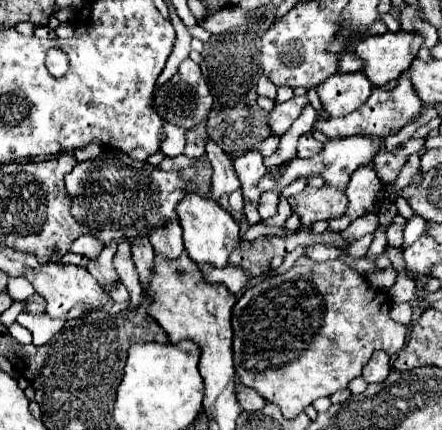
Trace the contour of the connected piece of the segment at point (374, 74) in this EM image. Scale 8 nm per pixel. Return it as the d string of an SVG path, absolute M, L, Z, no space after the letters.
M400 29L396 33L388 31L386 35L368 37L356 47L356 53L366 63L364 75L370 79L370 83L382 87L388 81L398 79L410 67L422 43L422 35Z

